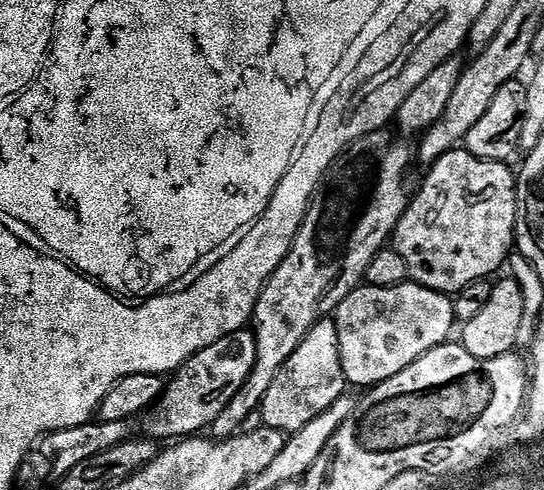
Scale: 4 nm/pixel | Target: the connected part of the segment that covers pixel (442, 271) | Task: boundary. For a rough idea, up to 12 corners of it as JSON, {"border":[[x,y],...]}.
{"border":[[429,165],[392,237],[410,280],[457,294],[516,244],[511,165]]}

